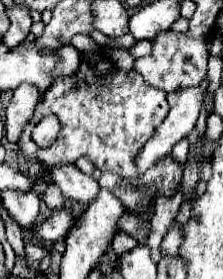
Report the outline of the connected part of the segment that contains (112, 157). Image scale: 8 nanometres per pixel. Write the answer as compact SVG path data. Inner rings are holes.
M102 52L84 54L76 74L56 80L44 92L42 100L38 102L38 106L34 110L32 120L26 124L26 128L18 140L18 146L28 160L38 162L40 166L44 166L46 172L54 170L60 162L74 164L80 156L86 156L94 162L96 168L106 168L108 172L114 172L114 174L122 176L124 180L130 180L134 188L146 190L148 204L138 206L134 214L140 222L148 222L154 216L156 198L158 196L172 198L176 194L176 188L178 188L180 176L182 176L182 164L178 164L172 154L158 160L158 170L148 170L140 176L136 170L136 158L138 158L142 146L148 142L148 138L152 138L152 134L156 132L160 122L164 122L164 118L168 116L168 110L170 110L170 106L166 102L166 94L162 90L148 86L136 70L124 72L124 70L116 68L114 62L108 56L104 56ZM46 114L58 116L62 130L60 130L60 136L54 142L54 146L40 150L30 140L30 134L32 134L34 126Z

